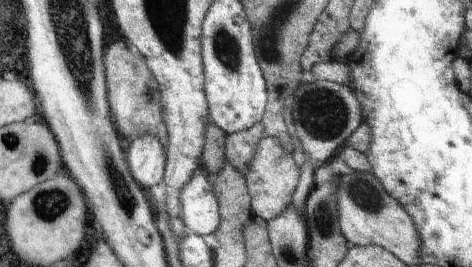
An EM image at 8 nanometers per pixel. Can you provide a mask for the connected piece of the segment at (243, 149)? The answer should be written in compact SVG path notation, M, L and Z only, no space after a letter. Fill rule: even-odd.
M261 122L244 132L226 134L224 145L226 161L244 175L254 158L257 144L265 136L267 136L267 132Z

